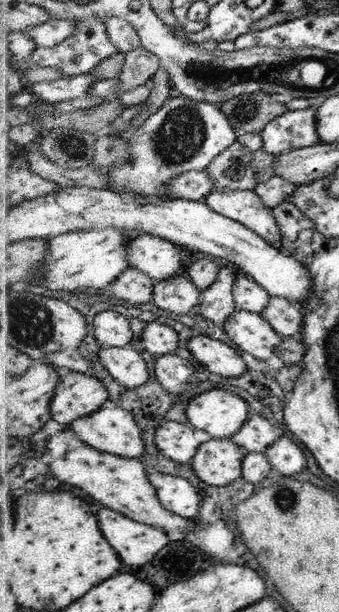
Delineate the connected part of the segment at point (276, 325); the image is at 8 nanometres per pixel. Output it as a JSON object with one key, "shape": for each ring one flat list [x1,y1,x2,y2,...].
{"shape":[[271,297,270,305,260,315,283,337,296,336,303,326,302,313,286,297]]}

